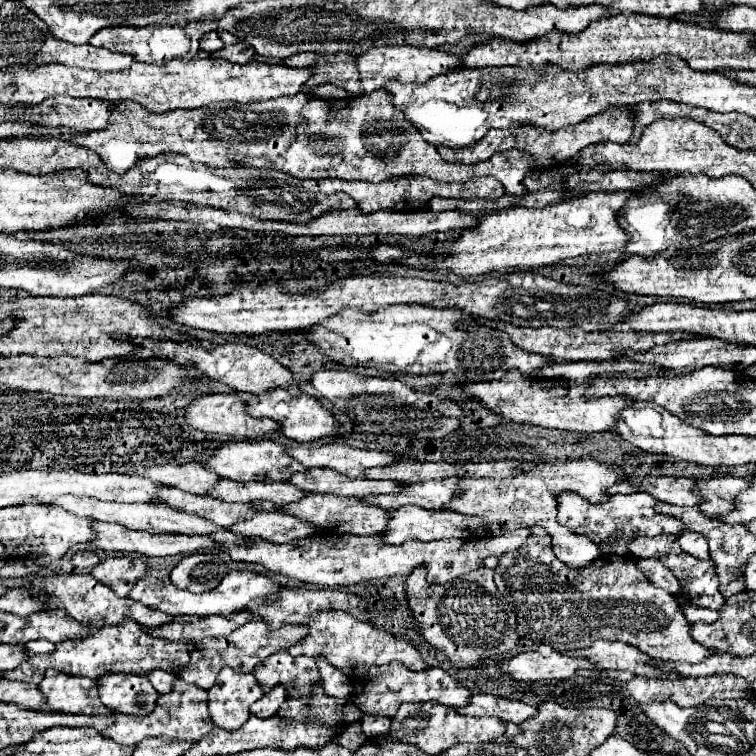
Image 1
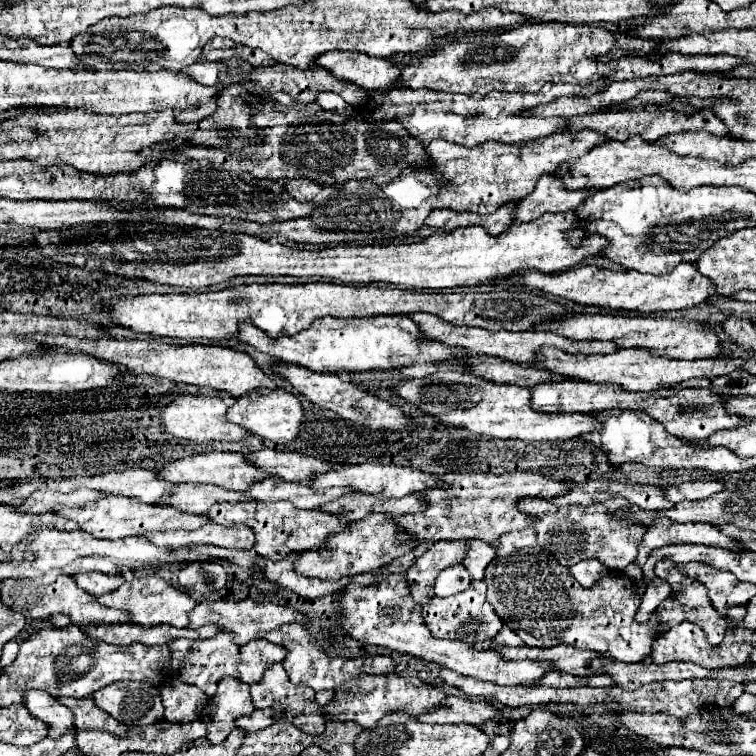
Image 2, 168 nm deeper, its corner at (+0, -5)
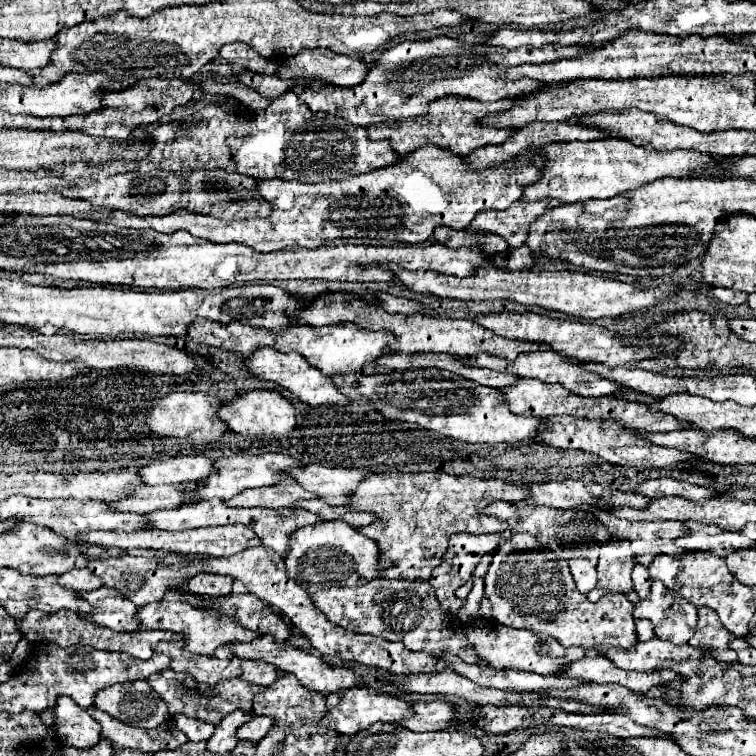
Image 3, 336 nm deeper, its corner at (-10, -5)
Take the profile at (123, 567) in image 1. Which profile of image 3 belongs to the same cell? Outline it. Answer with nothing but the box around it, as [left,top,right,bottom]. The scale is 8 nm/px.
[60,568,102,592]

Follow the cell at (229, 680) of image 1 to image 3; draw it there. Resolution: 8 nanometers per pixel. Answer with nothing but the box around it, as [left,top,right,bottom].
[208,710,254,754]

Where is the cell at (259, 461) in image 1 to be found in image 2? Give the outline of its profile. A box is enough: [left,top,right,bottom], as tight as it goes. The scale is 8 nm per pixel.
[156,452,264,492]

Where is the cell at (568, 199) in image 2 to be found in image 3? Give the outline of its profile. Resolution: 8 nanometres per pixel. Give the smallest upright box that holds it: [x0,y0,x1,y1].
[470,200,560,246]

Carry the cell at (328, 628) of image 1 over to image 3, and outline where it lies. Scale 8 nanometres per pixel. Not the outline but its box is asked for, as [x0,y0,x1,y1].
[232,634,360,696]

